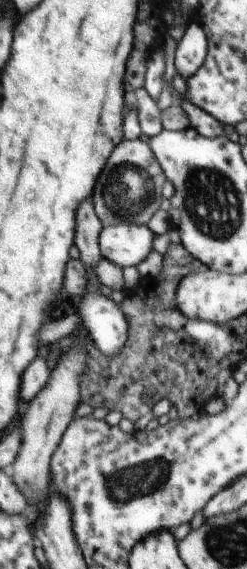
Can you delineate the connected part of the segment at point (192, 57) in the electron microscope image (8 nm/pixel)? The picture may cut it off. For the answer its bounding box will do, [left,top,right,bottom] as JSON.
[175,20,208,80]

